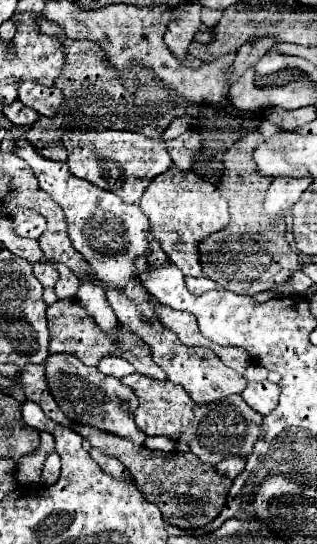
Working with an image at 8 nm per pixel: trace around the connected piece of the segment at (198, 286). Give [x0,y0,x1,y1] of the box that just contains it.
[186,277,216,295]

